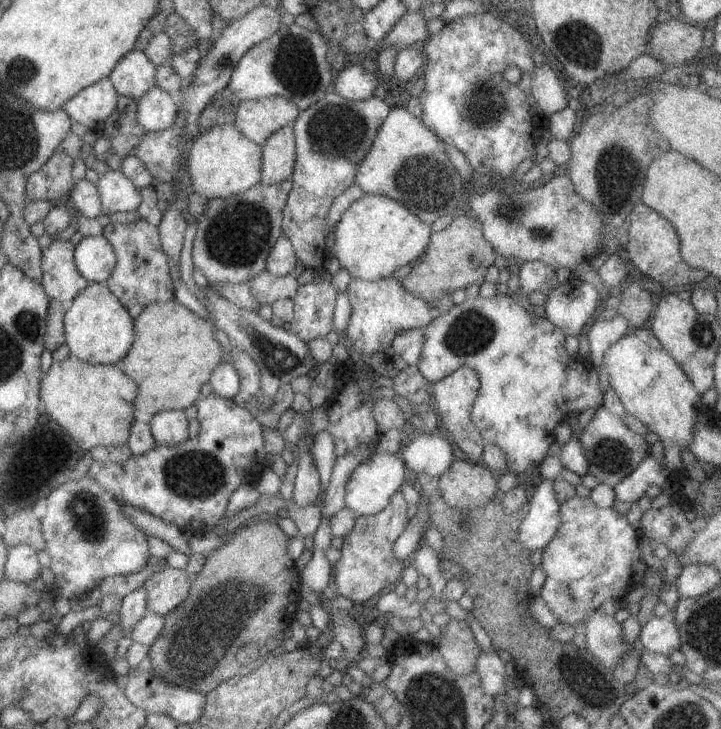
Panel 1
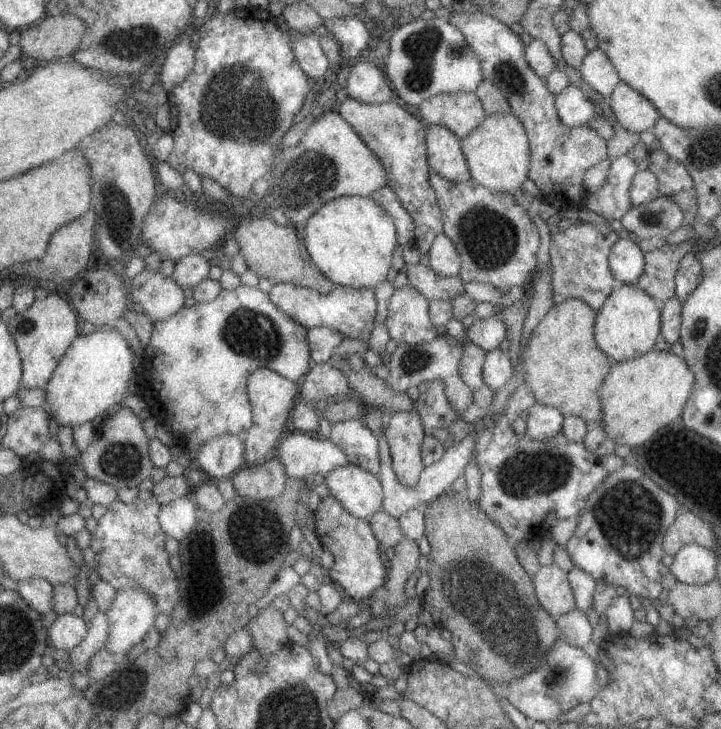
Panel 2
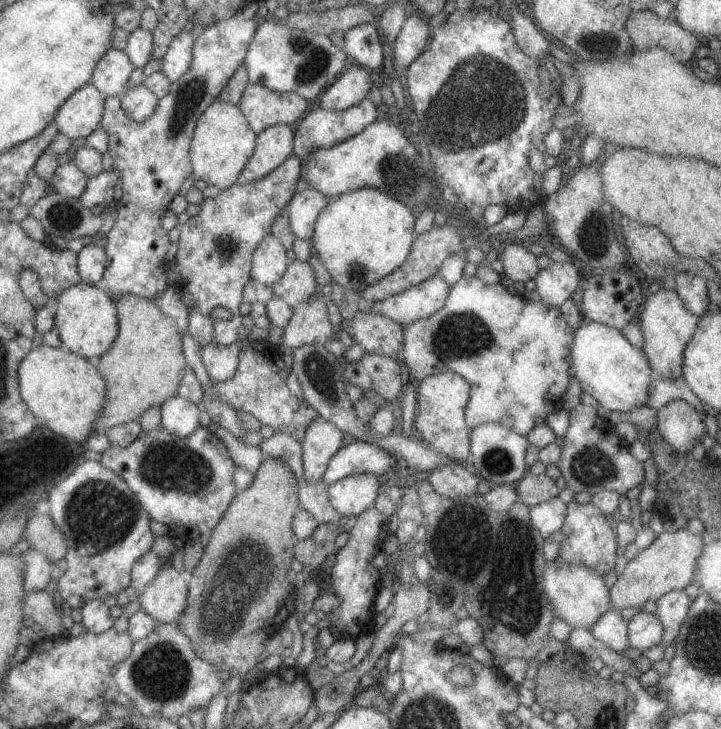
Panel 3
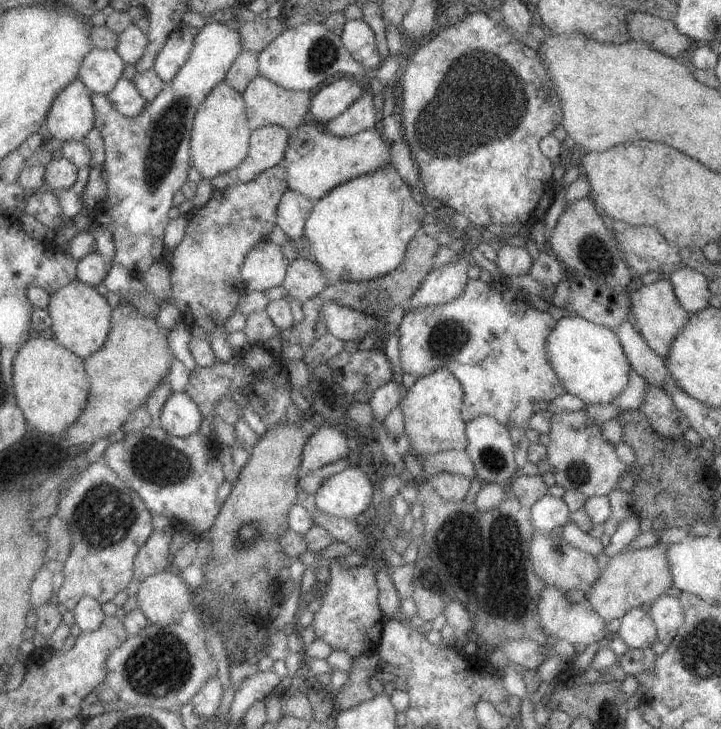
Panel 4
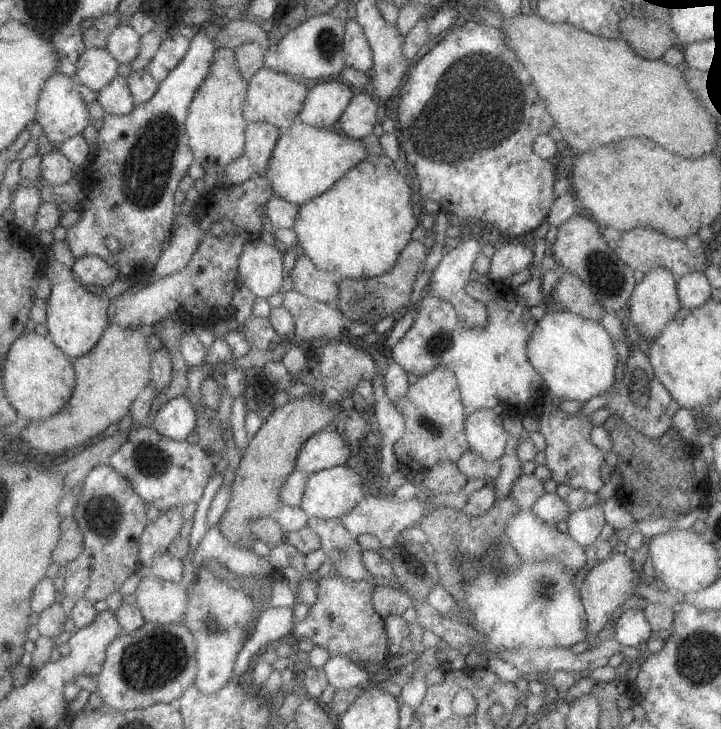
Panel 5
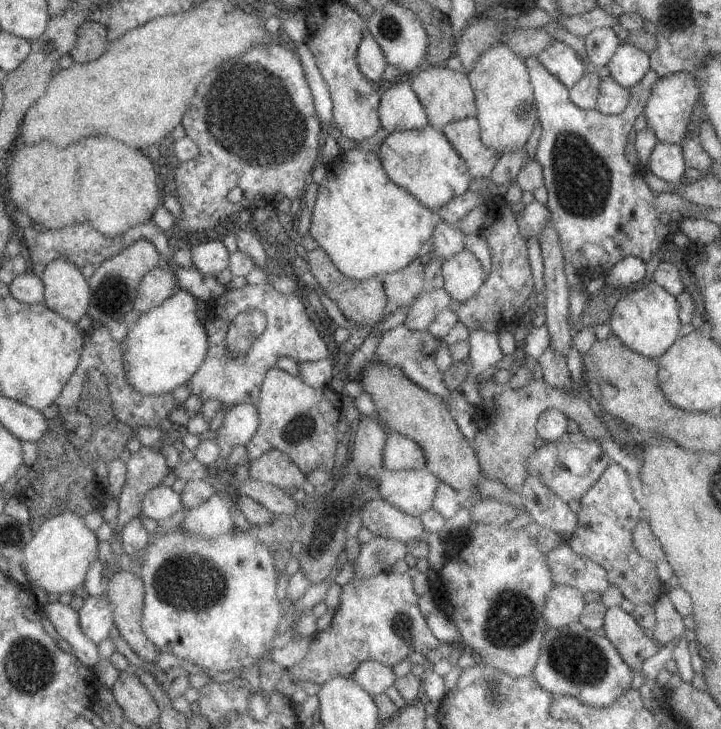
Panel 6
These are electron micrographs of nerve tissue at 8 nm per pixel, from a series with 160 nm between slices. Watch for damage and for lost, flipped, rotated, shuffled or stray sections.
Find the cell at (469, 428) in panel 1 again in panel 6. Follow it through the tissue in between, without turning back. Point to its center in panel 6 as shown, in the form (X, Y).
(299, 420)

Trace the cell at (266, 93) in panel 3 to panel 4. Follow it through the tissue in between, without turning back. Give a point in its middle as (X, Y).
(266, 104)

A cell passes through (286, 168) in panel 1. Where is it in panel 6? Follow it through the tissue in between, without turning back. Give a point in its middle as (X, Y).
(465, 135)

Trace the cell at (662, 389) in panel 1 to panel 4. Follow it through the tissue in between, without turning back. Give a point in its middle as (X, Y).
(587, 358)

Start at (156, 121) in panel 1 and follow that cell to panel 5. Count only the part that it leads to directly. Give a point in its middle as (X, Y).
(115, 98)

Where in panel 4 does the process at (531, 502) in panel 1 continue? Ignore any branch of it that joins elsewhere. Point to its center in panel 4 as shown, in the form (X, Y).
(549, 512)

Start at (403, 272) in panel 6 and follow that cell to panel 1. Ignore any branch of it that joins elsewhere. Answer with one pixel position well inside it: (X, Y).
(266, 288)

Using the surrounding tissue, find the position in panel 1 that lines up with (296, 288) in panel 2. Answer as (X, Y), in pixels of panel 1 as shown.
(424, 288)

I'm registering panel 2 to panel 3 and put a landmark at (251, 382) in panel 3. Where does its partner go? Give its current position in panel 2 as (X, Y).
(469, 382)

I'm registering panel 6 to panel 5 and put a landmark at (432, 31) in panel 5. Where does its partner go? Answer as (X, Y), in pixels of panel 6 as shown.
(288, 31)

